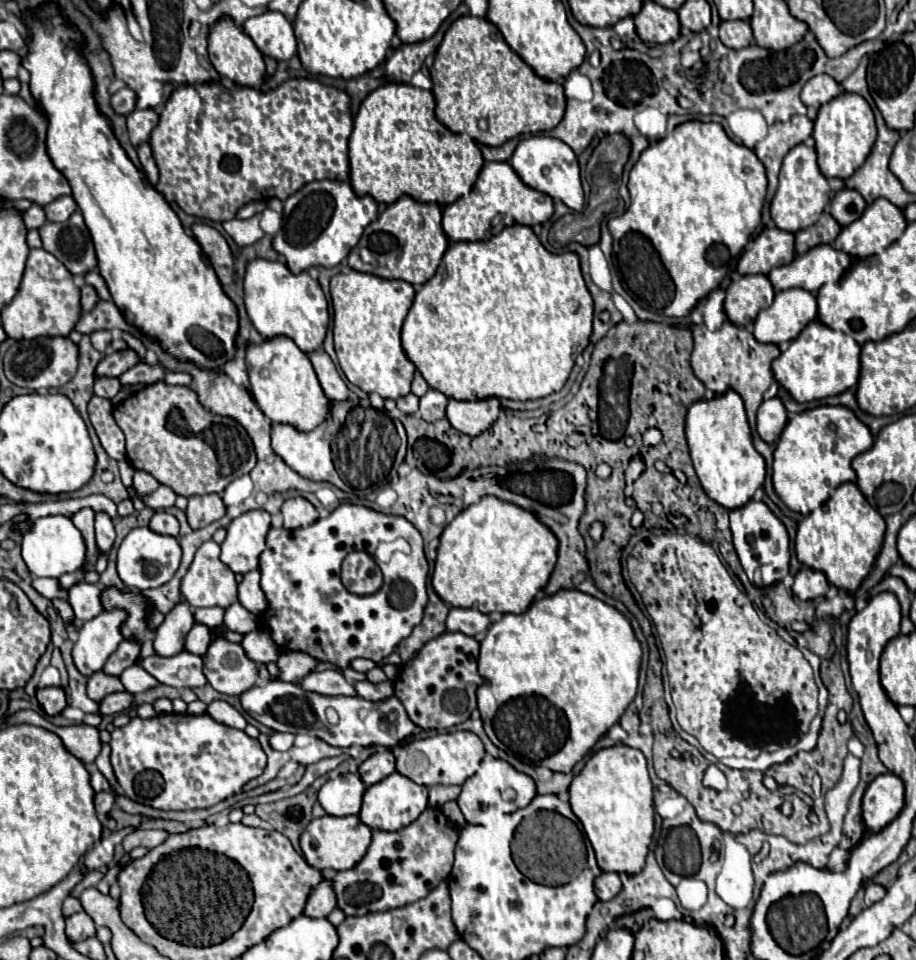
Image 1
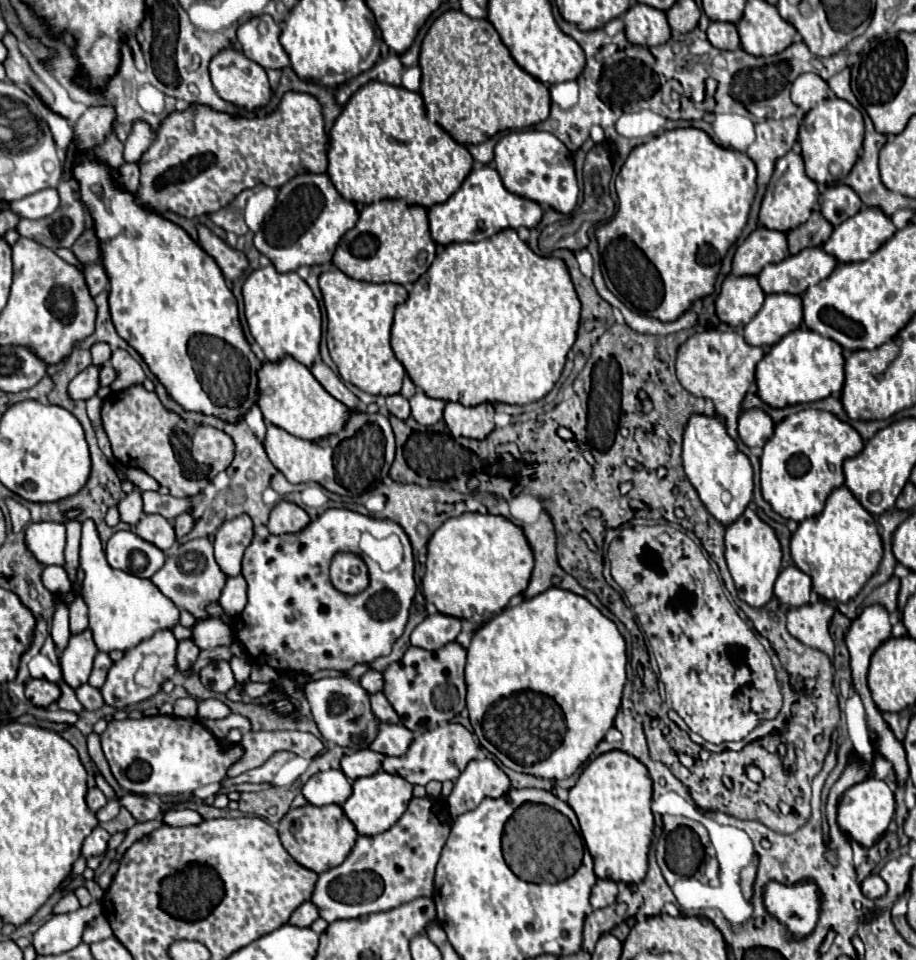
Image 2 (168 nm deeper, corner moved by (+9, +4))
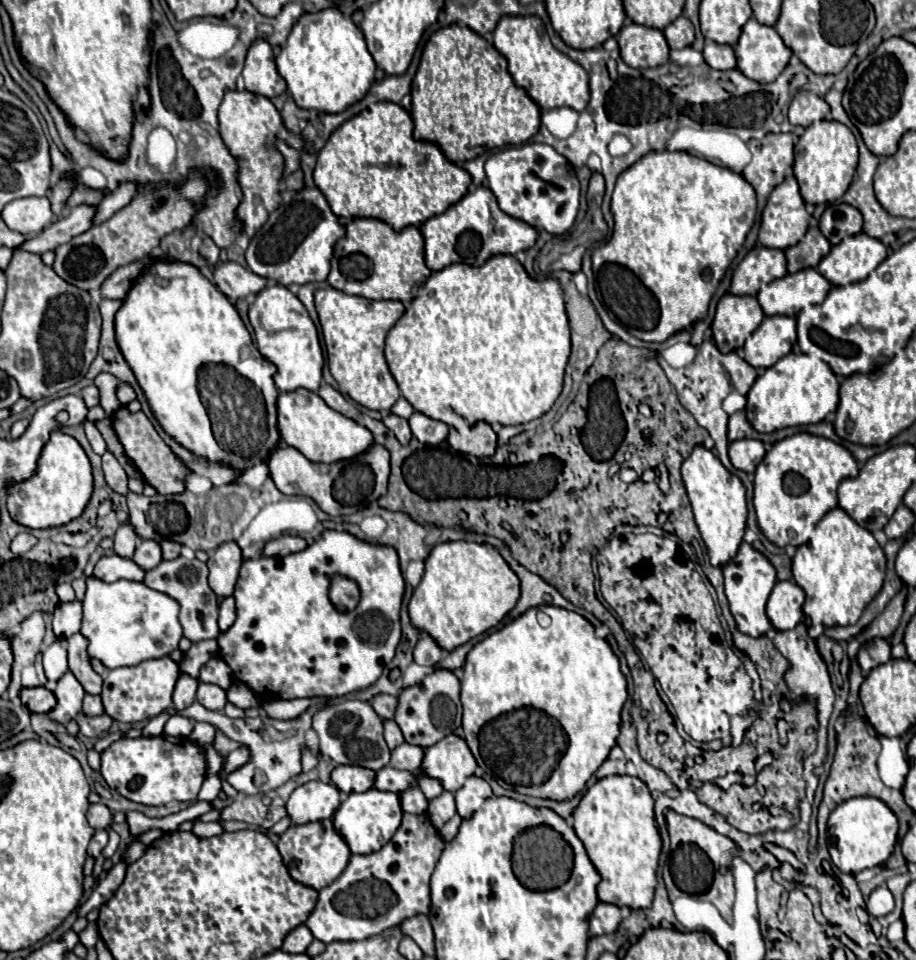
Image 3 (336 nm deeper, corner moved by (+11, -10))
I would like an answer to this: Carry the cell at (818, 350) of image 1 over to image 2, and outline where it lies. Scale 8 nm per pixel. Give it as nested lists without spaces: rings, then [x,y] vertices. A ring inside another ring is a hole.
[[[806,327],[782,337],[756,365],[758,395],[770,407],[810,403],[842,391],[844,385],[844,349],[834,339],[818,335]]]

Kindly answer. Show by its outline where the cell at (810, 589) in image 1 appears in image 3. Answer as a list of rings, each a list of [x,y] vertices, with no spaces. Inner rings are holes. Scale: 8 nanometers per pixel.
[[[776,581],[768,603],[766,603],[766,615],[776,631],[788,631],[796,627],[804,613],[804,591],[794,581]]]

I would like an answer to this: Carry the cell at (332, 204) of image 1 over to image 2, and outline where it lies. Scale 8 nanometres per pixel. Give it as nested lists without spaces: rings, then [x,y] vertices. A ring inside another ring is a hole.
[[[298,175],[278,189],[274,211],[264,219],[260,231],[254,235],[256,249],[266,255],[280,273],[296,271],[302,265],[322,265],[332,261],[340,237],[358,221],[354,203],[346,201],[330,177],[324,175]]]

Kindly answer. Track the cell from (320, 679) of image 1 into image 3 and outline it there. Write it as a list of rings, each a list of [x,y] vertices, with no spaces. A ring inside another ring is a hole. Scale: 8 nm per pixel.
[[[348,699],[338,705],[330,705],[314,715],[312,727],[320,737],[320,753],[340,765],[358,765],[380,771],[390,763],[390,749],[382,735],[382,719],[376,715],[368,701]]]

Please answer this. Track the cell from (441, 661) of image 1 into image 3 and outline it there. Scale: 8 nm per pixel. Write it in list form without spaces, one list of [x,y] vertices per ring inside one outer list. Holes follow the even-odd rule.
[[[438,669],[426,675],[418,685],[404,689],[398,695],[398,709],[396,709],[396,723],[400,725],[404,739],[410,745],[418,747],[432,747],[446,735],[454,733],[460,727],[462,719],[462,703],[460,703],[460,683],[452,671]]]

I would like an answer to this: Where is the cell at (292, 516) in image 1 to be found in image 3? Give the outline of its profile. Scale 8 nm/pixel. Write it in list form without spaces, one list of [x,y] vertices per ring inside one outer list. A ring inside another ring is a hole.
[[[282,535],[278,539],[268,541],[262,549],[262,555],[266,555],[266,557],[284,557],[284,555],[298,553],[298,551],[304,551],[304,549],[306,549],[306,541],[302,537]]]

